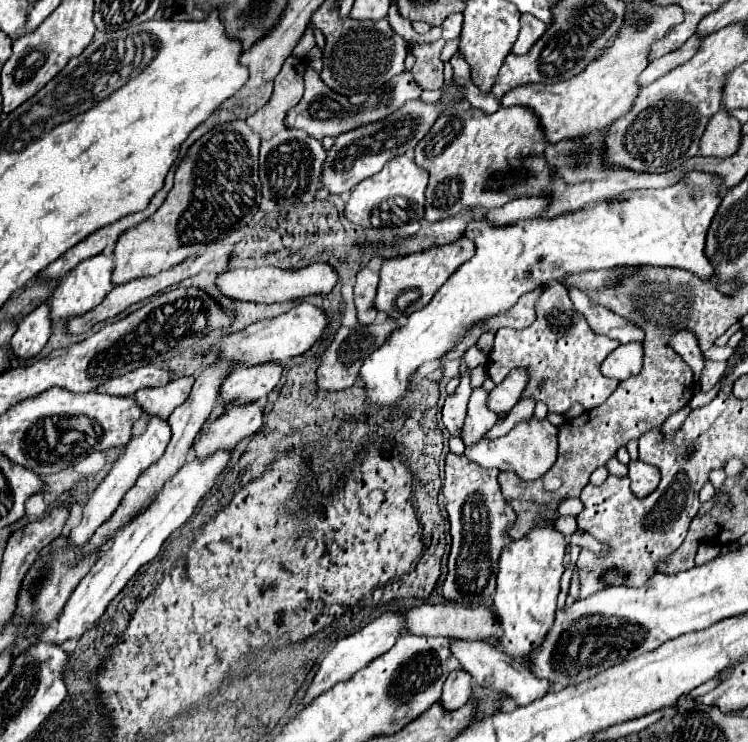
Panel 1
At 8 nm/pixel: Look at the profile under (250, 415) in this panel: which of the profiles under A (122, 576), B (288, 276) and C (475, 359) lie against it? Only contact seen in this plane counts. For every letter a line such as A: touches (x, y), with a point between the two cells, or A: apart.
A: touches (211, 453)
B: apart
C: apart

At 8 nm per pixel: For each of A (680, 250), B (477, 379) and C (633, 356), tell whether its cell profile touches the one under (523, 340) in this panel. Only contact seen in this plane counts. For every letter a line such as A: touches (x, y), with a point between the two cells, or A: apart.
A: touches (552, 281)
B: touches (486, 369)
C: touches (603, 361)

